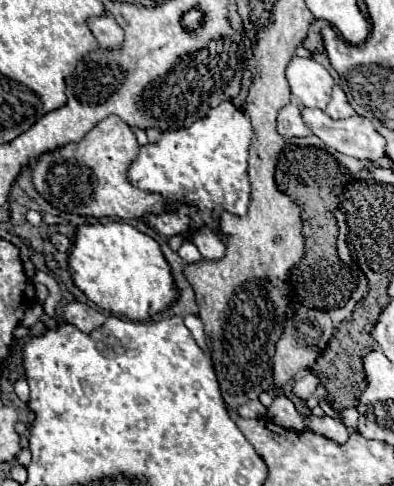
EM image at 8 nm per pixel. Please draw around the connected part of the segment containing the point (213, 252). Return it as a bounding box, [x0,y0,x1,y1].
[193,230,225,260]

